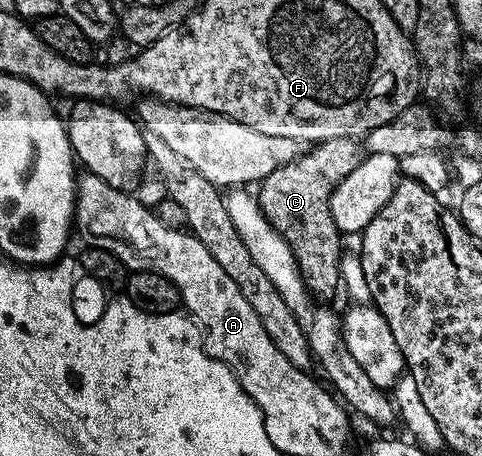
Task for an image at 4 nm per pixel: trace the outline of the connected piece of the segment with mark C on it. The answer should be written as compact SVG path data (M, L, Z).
M356 138L326 139L310 149L302 150L301 156L287 165L279 165L275 173L261 180L256 201L267 221L283 237L294 254L298 269L305 279L306 289L317 301L331 301L342 290L340 261L343 254L342 236L331 217L329 198L355 165L363 158L363 147Z

